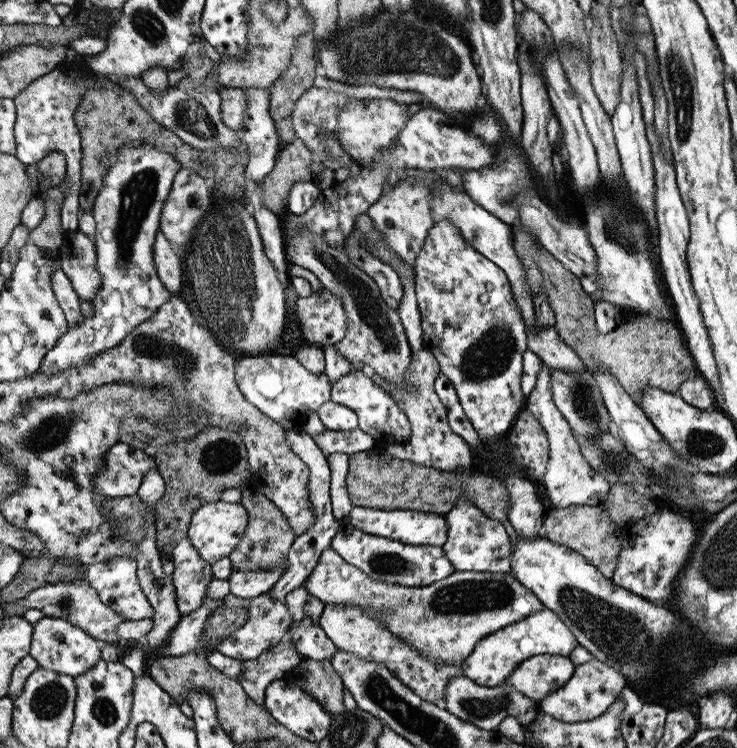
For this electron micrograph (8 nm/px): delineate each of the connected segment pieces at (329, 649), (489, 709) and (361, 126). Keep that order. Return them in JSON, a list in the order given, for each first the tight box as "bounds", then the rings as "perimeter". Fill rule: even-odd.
[{"bounds":[289,616,337,660],"perimeter":[[[311,616],[293,622],[289,630],[289,638],[293,650],[303,658],[331,660],[331,656],[337,650],[337,646],[327,638],[323,628],[319,626],[319,620],[313,620]]]},{"bounds":[445,676,541,732],"perimeter":[[[459,676],[455,680],[449,682],[447,686],[447,704],[445,704],[445,710],[449,710],[451,714],[457,714],[461,720],[465,722],[471,722],[475,724],[477,728],[483,728],[487,732],[493,732],[497,730],[497,726],[507,718],[507,716],[513,716],[521,726],[525,724],[531,724],[537,714],[541,712],[539,708],[539,700],[533,700],[529,696],[525,696],[523,692],[519,692],[519,688],[515,686],[481,686],[481,684],[475,684],[471,678],[467,676]]]},{"bounds":[337,100,407,166],"perimeter":[[[363,100],[363,104],[349,104],[341,110],[337,132],[343,148],[351,154],[351,160],[359,160],[359,166],[367,166],[369,162],[377,160],[383,148],[389,148],[395,142],[407,120],[407,106],[391,100]]]}]

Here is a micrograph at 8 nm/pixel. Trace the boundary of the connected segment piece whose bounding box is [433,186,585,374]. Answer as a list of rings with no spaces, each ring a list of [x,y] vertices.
[[[441,186],[435,194],[433,200],[433,216],[439,220],[447,218],[453,224],[457,224],[463,232],[463,236],[481,252],[485,254],[485,258],[489,258],[491,262],[495,262],[501,270],[507,272],[507,278],[513,286],[513,296],[517,300],[517,306],[521,308],[521,318],[525,318],[525,326],[527,326],[527,344],[529,344],[529,352],[533,352],[545,368],[551,370],[565,370],[567,374],[573,372],[581,372],[585,366],[581,364],[581,360],[577,358],[577,354],[565,344],[561,342],[561,338],[555,332],[555,326],[551,328],[539,328],[537,326],[537,310],[535,310],[535,296],[531,294],[529,288],[529,280],[527,280],[527,272],[525,266],[521,264],[519,256],[515,254],[515,236],[513,236],[513,228],[509,224],[505,224],[503,220],[499,220],[497,216],[493,216],[489,210],[485,210],[483,206],[479,206],[471,196],[451,190],[447,186]]]

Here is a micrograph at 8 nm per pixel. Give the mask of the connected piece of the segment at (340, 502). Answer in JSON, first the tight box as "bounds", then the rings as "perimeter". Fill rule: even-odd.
{"bounds":[327,454,353,520],"perimeter":[[[333,454],[327,458],[327,466],[331,468],[331,480],[329,480],[329,494],[331,494],[331,508],[333,516],[337,520],[347,520],[349,512],[353,510],[345,478],[349,474],[349,460],[351,454]]]}

